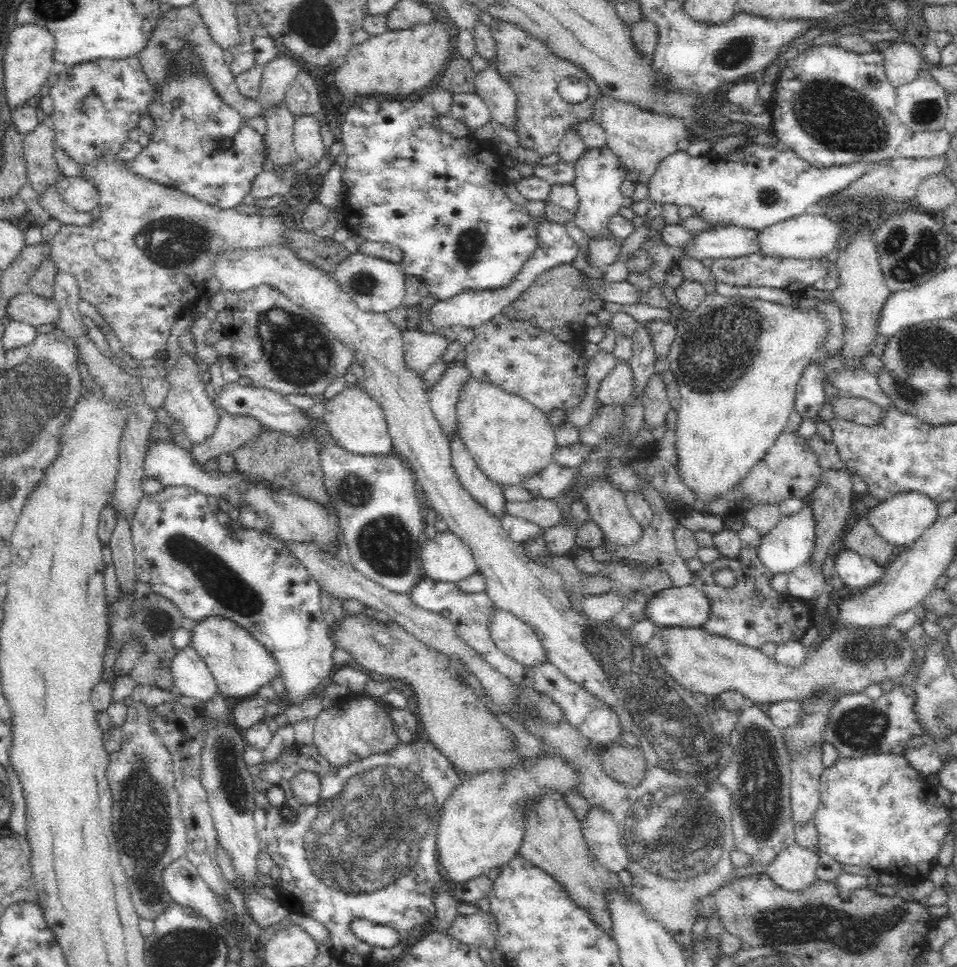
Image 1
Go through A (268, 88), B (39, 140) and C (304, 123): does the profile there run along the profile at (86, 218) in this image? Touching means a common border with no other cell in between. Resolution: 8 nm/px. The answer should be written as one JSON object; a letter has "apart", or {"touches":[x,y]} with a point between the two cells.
{"A":"apart","B":{"touches":[45,189]},"C":"apart"}

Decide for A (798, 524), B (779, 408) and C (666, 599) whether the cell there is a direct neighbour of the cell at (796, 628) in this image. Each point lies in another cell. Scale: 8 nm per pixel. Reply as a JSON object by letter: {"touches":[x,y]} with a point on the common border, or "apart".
{"A":{"touches":[762,563]},"B":"apart","C":{"touches":[705,598]}}

